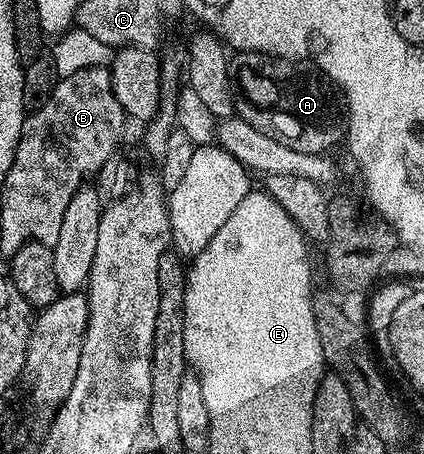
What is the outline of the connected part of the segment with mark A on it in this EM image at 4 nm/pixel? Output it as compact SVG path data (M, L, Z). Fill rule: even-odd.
M242 52L237 55L238 63L232 66L234 83L234 104L237 117L252 124L260 132L280 140L288 148L305 154L325 155L338 141L343 141L348 130L348 111L344 99L337 89L328 81L325 74L317 68L310 68L305 74L299 63L282 56Z

